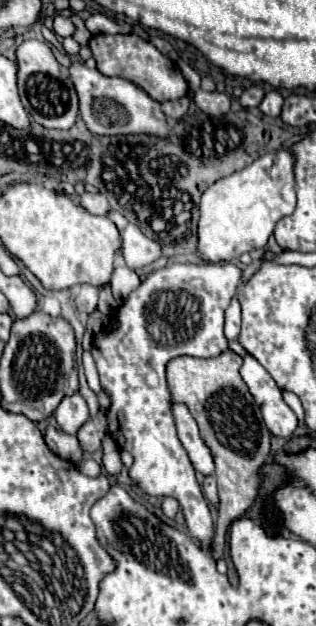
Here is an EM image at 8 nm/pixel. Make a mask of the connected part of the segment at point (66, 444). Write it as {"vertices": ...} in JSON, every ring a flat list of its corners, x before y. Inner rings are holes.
{"vertices":[[48,425,44,431,44,439,46,439,48,447,58,457,64,457,66,461,72,461,72,463,78,463,82,459,82,449,80,449,80,443,74,435,68,435,68,433]]}

